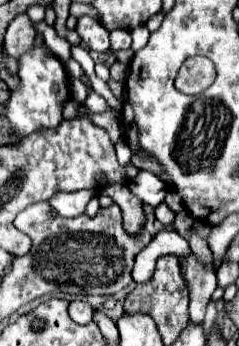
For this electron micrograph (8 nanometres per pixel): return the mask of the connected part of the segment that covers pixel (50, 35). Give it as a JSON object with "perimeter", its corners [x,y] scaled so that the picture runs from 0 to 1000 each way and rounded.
{"perimeter":[[[184,61],[159,66],[159,72],[142,72],[142,78],[151,78],[159,95],[192,95],[192,130],[209,130],[209,142],[234,147],[234,159],[243,159],[251,171],[293,171],[293,165],[301,165],[301,153],[293,153],[293,124],[285,124],[268,107],[251,107],[226,78],[192,72]]]}

